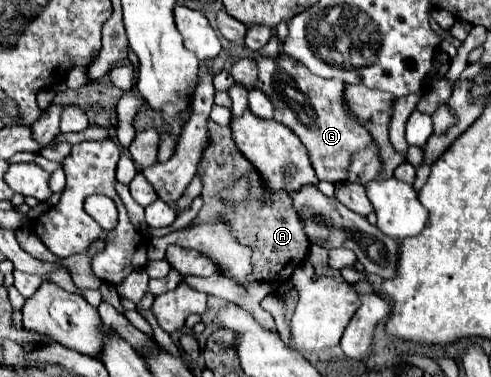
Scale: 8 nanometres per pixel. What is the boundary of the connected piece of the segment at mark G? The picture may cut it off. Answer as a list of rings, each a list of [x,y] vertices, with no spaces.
[[[285,52],[277,58],[257,54],[253,60],[259,68],[255,88],[265,92],[273,102],[275,120],[293,130],[293,134],[297,134],[297,138],[305,144],[317,178],[331,184],[347,182],[351,156],[369,146],[373,138],[369,130],[349,114],[349,108],[345,106],[345,82],[337,78],[319,78]]]

